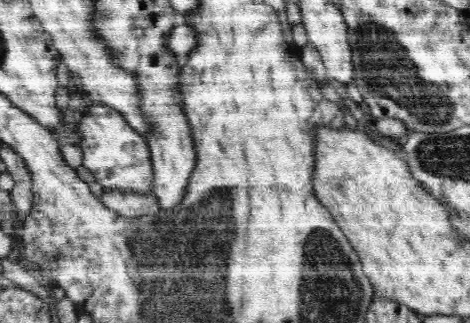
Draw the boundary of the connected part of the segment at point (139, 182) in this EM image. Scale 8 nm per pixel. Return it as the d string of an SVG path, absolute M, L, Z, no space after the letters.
M99 102L89 103L77 126L80 139L76 147L82 151L82 166L89 169L102 188L127 193L152 193L153 160L147 138L139 135L115 109Z

